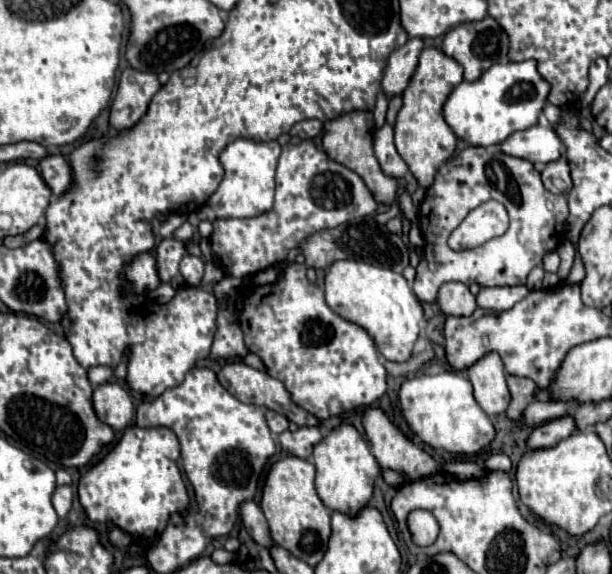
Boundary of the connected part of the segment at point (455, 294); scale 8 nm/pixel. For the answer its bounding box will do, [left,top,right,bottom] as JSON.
[439,283,477,315]

